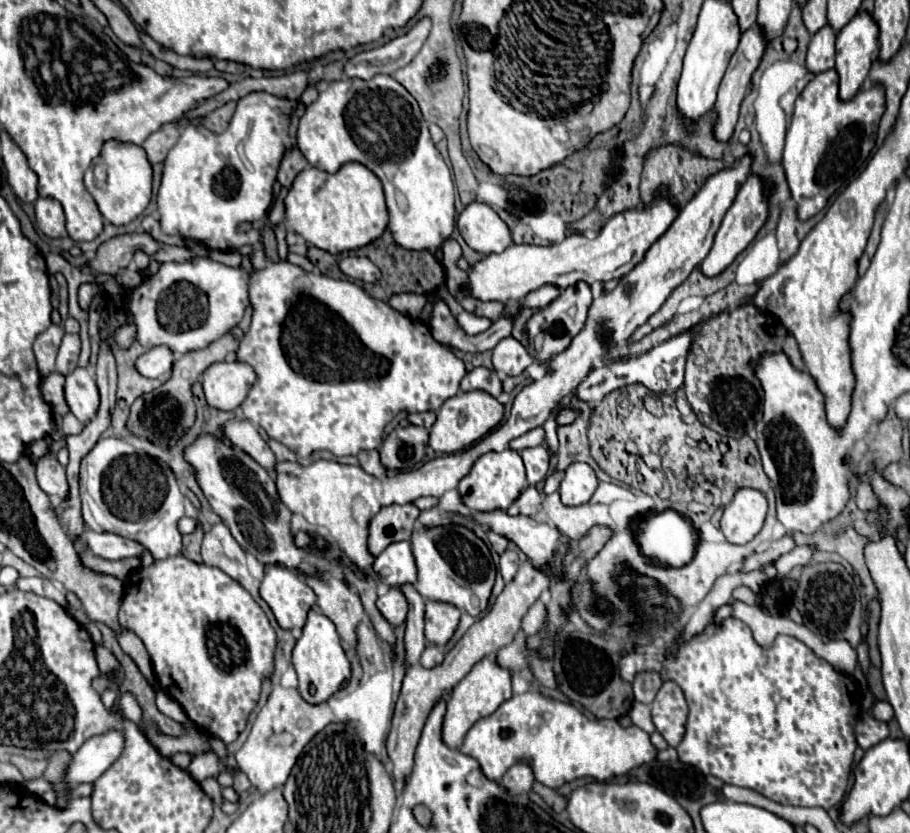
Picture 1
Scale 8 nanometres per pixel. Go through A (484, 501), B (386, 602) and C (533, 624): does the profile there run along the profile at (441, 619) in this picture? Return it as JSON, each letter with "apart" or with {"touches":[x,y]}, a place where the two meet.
{"A":"apart","B":"apart","C":"apart"}

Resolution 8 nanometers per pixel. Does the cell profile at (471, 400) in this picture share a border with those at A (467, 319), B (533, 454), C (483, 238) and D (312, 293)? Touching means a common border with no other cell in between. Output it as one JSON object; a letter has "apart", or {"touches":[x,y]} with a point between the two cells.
{"A":"apart","B":"apart","C":"apart","D":{"touches":[446,399]}}

